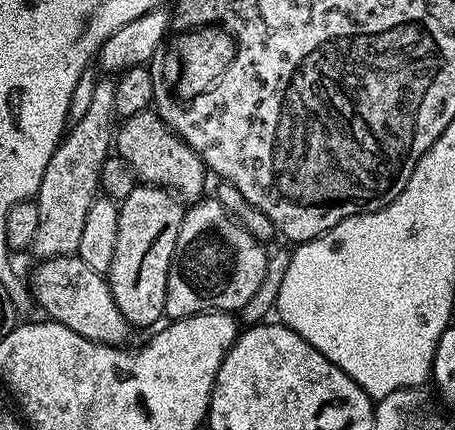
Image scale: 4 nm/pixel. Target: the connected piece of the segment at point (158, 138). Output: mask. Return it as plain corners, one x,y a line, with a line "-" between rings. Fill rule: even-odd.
144,110
126,117
113,137
117,155
135,171
136,181
165,188
183,202
195,202
204,195
209,169
201,157
180,138
154,110

